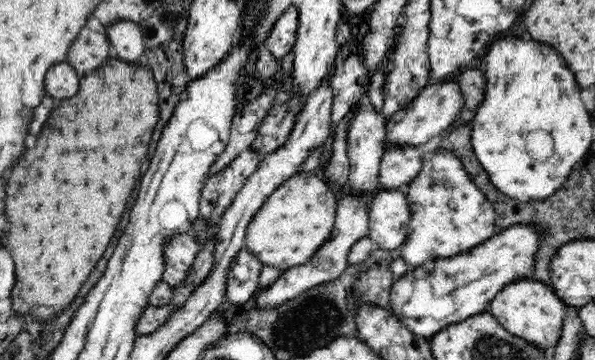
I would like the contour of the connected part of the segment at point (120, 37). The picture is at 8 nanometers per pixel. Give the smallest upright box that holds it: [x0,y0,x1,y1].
[105,19,145,63]

